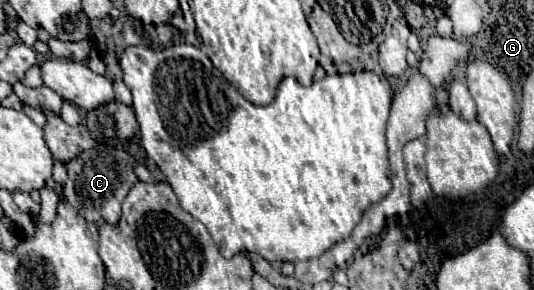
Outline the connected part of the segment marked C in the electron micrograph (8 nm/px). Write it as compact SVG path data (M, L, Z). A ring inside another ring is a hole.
M97 144L91 150L81 152L73 162L67 164L67 182L63 186L65 200L87 220L93 224L107 222L117 224L121 216L121 204L133 184L139 180L133 172L133 158L123 148L113 148L105 144Z

